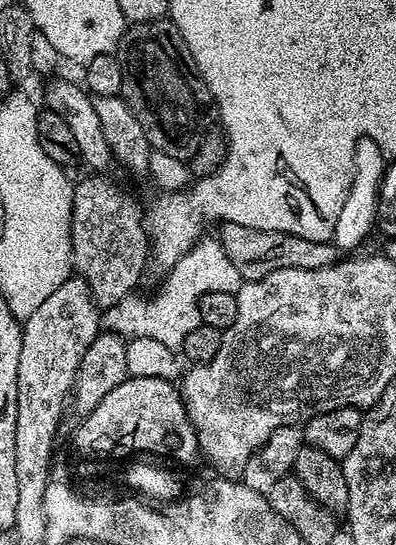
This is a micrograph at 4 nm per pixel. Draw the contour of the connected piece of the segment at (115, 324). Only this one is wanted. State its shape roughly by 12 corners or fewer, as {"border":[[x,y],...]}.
{"border":[[217,237],[169,267],[154,298],[101,311],[111,334],[181,351],[203,325],[205,293],[237,295],[244,279]]}

